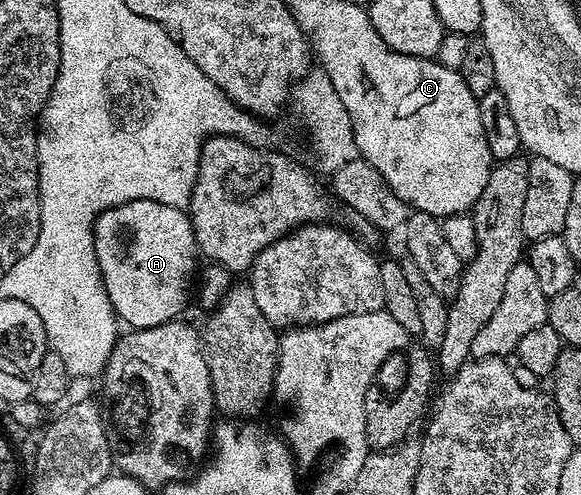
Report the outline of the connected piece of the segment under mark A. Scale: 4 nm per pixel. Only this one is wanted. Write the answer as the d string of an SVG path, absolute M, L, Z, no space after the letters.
M147 199L128 201L119 207L109 207L107 211L100 212L97 221L94 223L94 248L96 249L98 264L102 266L104 278L110 289L110 300L114 306L114 313L125 326L127 323L127 328L137 329L140 327L155 327L156 325L175 322L175 320L181 316L178 314L185 309L186 298L188 298L189 295L191 298L192 295L192 283L190 287L190 278L194 275L194 255L196 256L194 230L190 224L189 214L187 214L183 208L164 205L160 201L148 201Z

